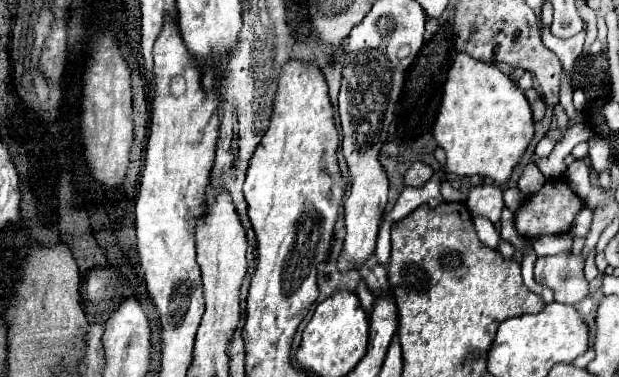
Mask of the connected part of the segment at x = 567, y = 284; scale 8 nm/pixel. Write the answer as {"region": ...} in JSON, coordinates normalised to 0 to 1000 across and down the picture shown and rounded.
{"region":[[[893,676],[871,682],[864,692],[864,745],[884,756],[897,772],[900,804],[935,804],[952,772],[942,735],[942,687],[939,676]]]}

